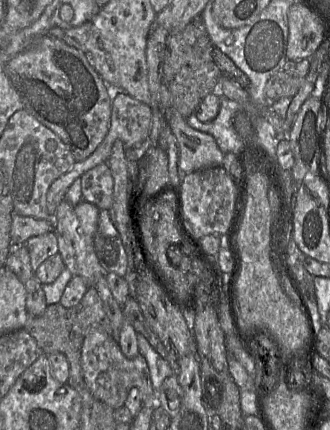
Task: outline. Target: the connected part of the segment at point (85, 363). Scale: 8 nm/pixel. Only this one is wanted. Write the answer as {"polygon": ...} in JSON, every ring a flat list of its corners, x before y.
{"polygon":[[98,329,88,331,81,349,81,368,92,395,111,408,122,407,133,387,139,390,144,407,153,409,156,407,157,390,152,387,150,371,145,358,140,354,131,359,124,356,112,334]]}

